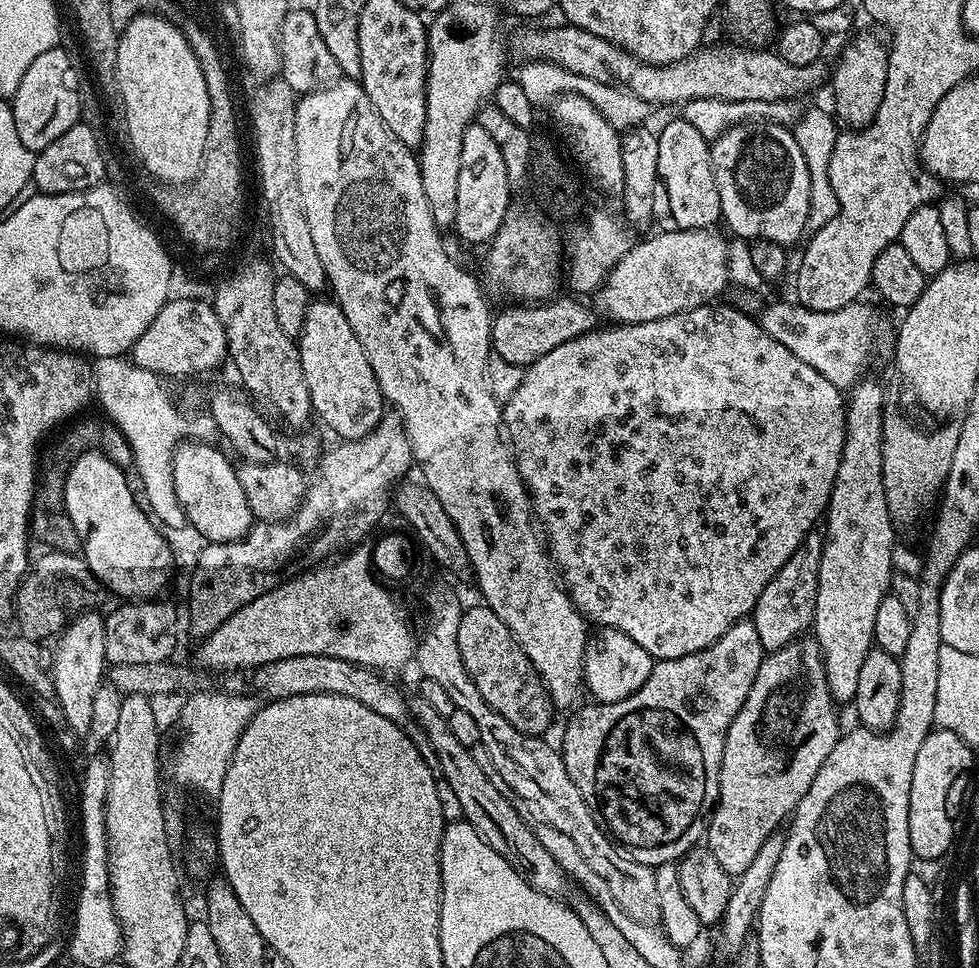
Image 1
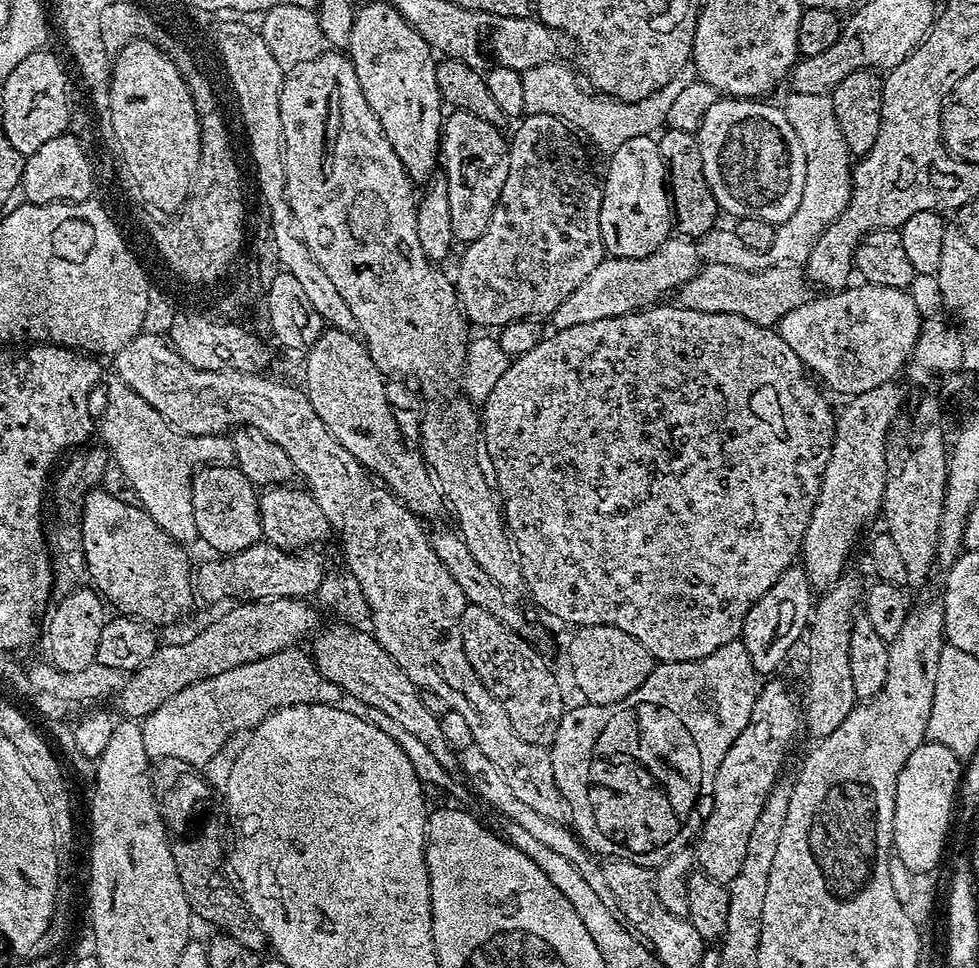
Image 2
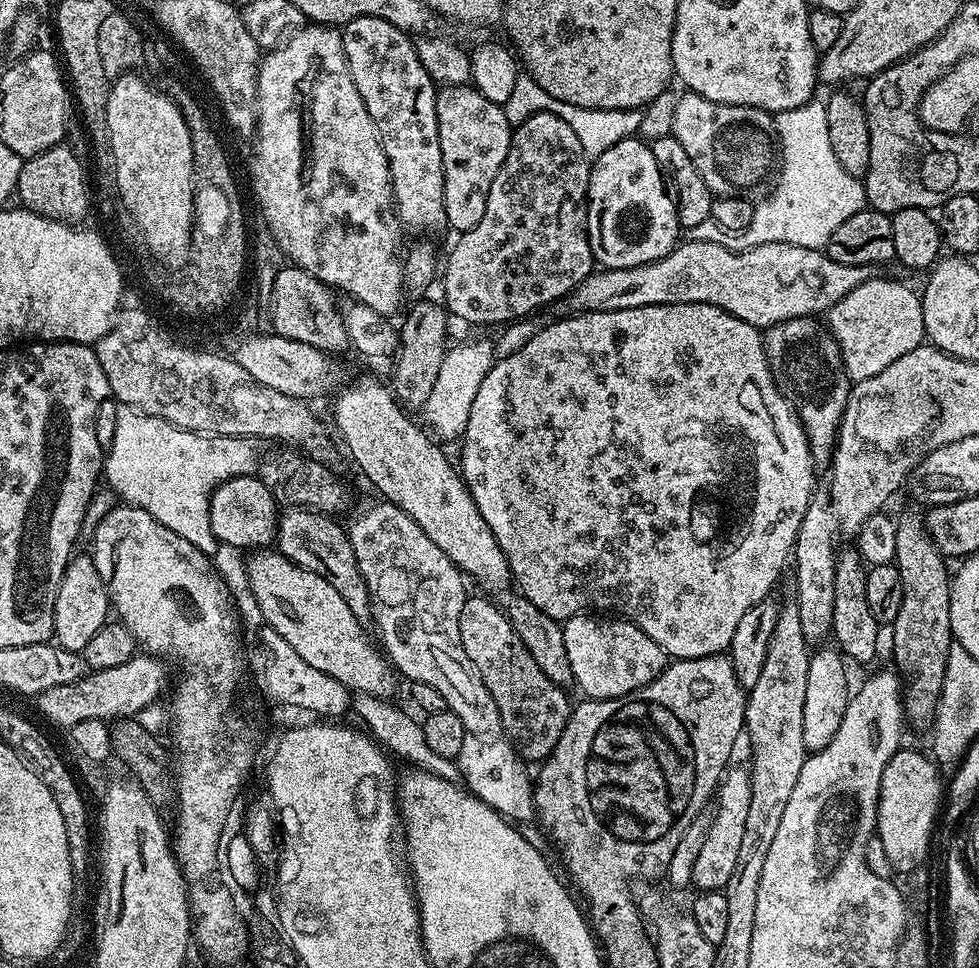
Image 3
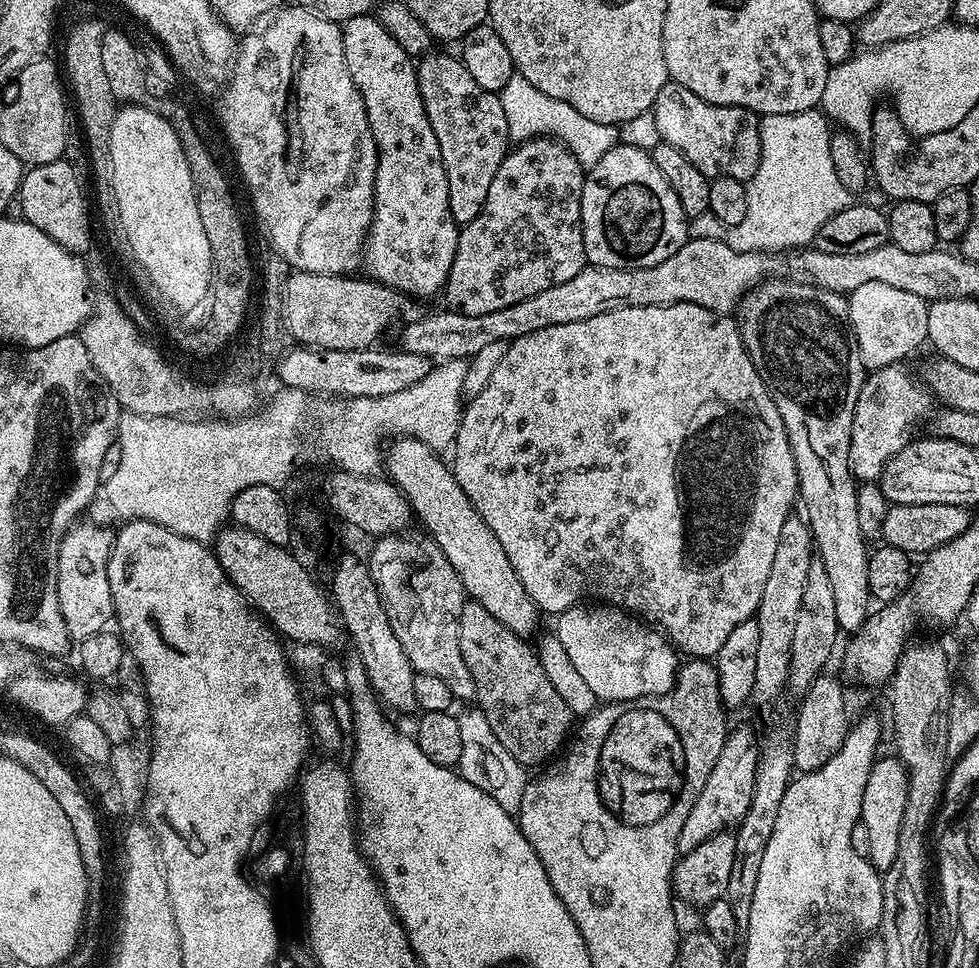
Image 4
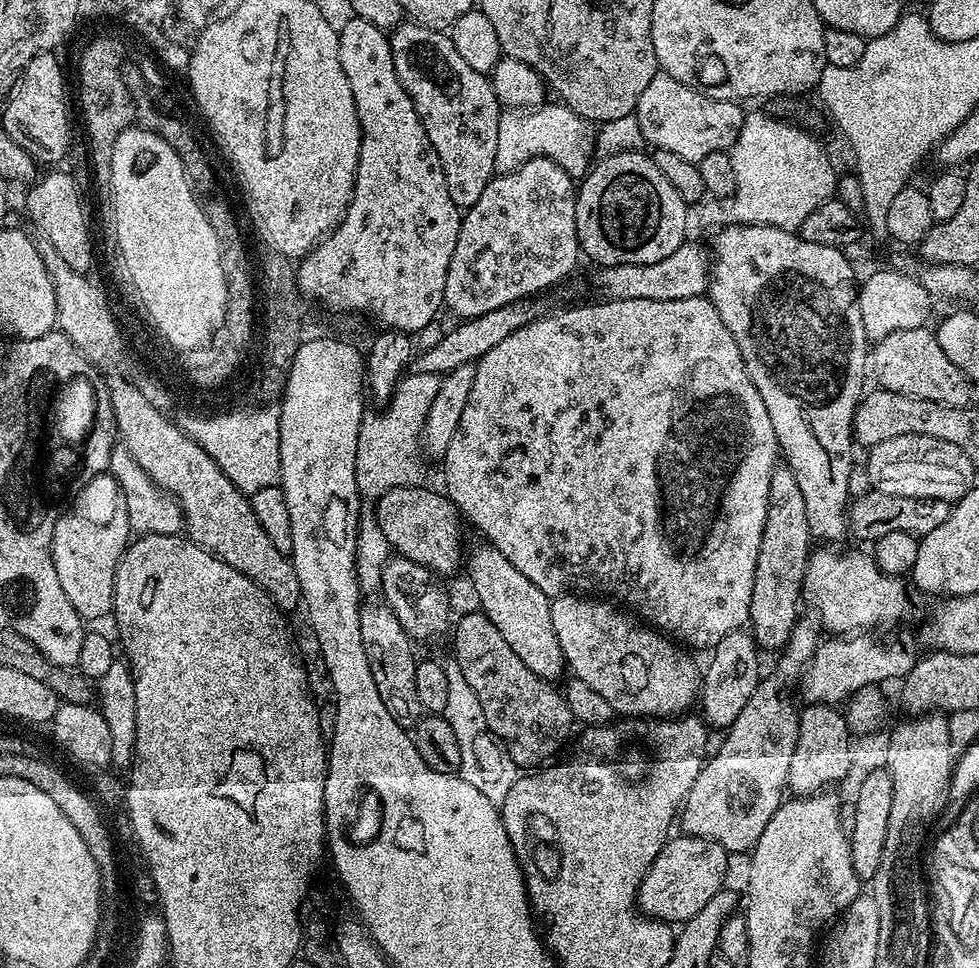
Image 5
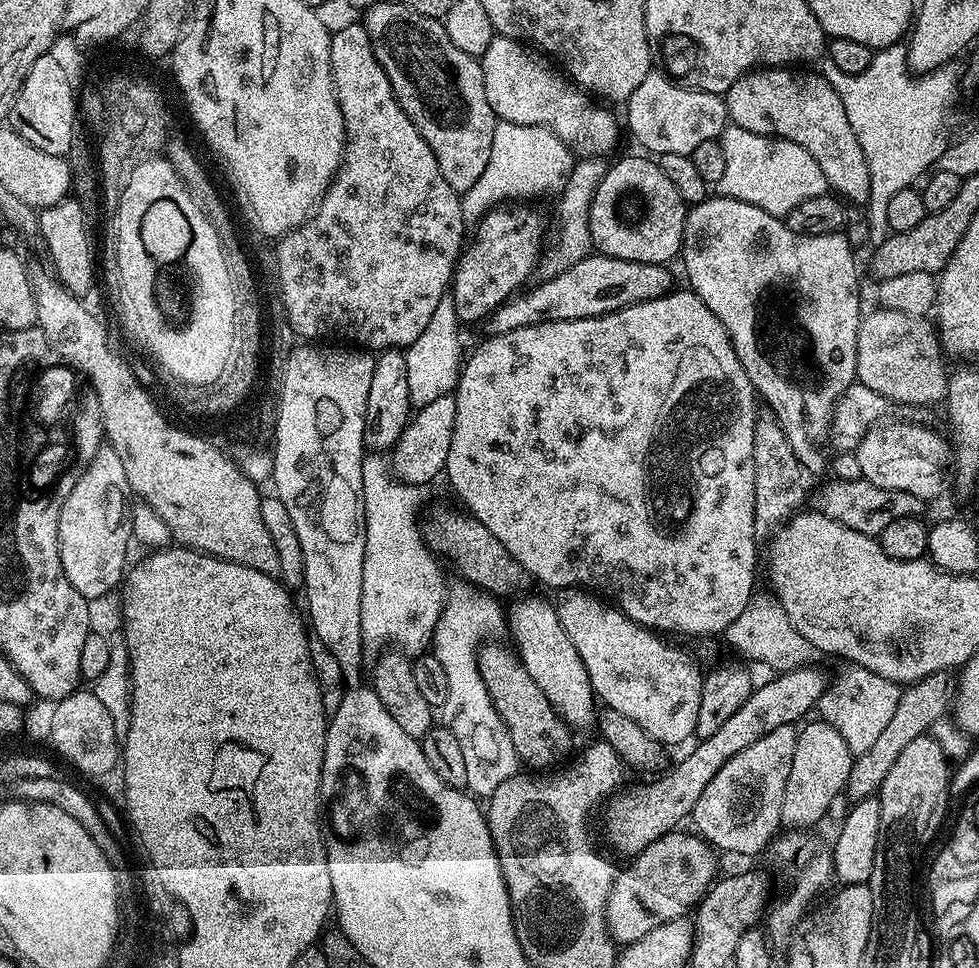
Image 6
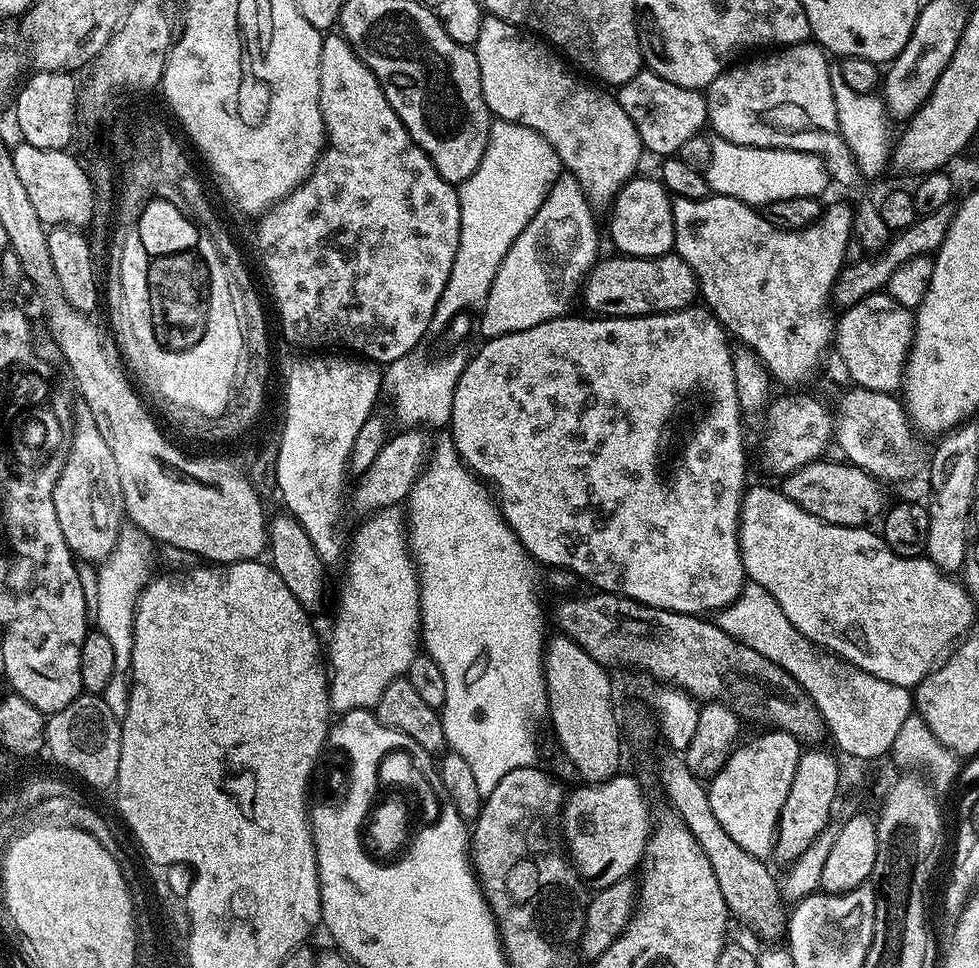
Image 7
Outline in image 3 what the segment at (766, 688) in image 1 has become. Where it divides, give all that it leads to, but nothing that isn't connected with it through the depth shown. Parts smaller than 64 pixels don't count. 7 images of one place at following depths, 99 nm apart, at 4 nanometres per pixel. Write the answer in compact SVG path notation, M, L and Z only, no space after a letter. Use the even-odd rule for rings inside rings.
M729 767L725 771L715 797L716 817L711 817L708 834L704 845L692 867L692 884L702 892L718 892L730 882L730 874L734 874L734 865L738 859L738 850L742 843L742 833L746 827L746 817L750 811L750 786L752 773L747 767Z

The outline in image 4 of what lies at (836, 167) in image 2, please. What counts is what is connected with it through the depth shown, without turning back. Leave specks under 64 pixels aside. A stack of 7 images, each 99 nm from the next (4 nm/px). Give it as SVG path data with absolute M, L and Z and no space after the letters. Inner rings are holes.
M819 107L794 114L770 114L760 116L760 161L752 179L747 181L746 218L733 228L722 226L718 218L711 214L695 217L691 229L691 239L706 238L719 240L721 236L726 243L739 252L767 252L780 254L783 248L803 249L816 239L818 230L822 230L822 222L834 218L838 210L846 210L854 202L853 193L838 182L838 174L834 174L834 162L830 162L830 127L824 121Z

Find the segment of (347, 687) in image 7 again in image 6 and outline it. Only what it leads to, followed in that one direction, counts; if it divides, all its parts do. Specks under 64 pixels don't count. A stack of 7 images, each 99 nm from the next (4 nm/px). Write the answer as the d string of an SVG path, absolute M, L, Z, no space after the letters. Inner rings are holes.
M380 454L365 455L362 462L362 494L366 510L366 546L362 562L362 638L365 645L395 646L409 658L423 656L432 648L432 636L444 605L449 603L448 584L444 581L441 561L424 545L421 521L416 515L424 504L419 487L397 480L389 461Z

